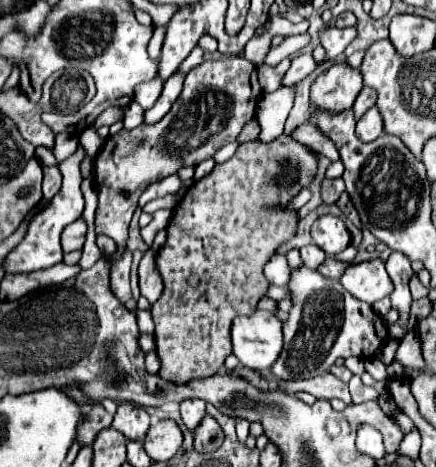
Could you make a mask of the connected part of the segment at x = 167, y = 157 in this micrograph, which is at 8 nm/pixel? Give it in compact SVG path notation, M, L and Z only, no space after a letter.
M242 55L206 61L186 75L180 97L156 125L140 125L132 131L122 129L106 139L102 151L96 155L94 177L98 177L96 233L112 237L118 245L110 261L116 261L126 249L128 225L142 191L150 183L178 173L184 165L198 165L210 159L228 139L236 139L242 127L254 117L260 93L256 65Z

